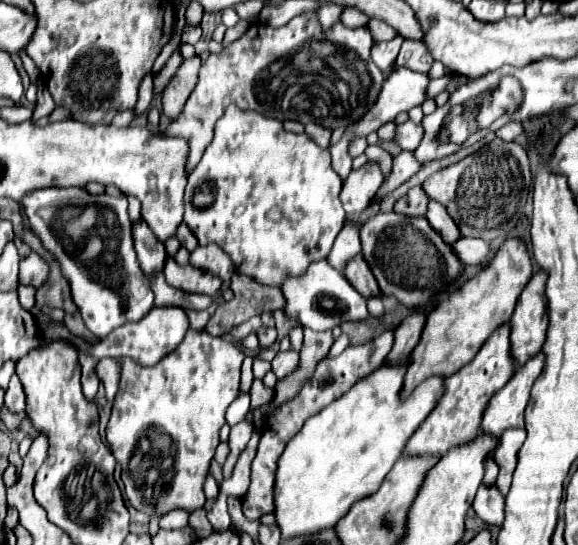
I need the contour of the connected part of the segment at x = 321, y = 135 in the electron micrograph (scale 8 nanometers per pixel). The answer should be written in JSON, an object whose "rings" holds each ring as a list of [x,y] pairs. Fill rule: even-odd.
{"rings":[[[309,123],[309,125],[305,125],[305,133],[319,145],[319,147],[329,147],[329,137],[331,137],[331,129],[325,129],[325,127],[321,127],[321,125],[317,125],[317,123]]]}

